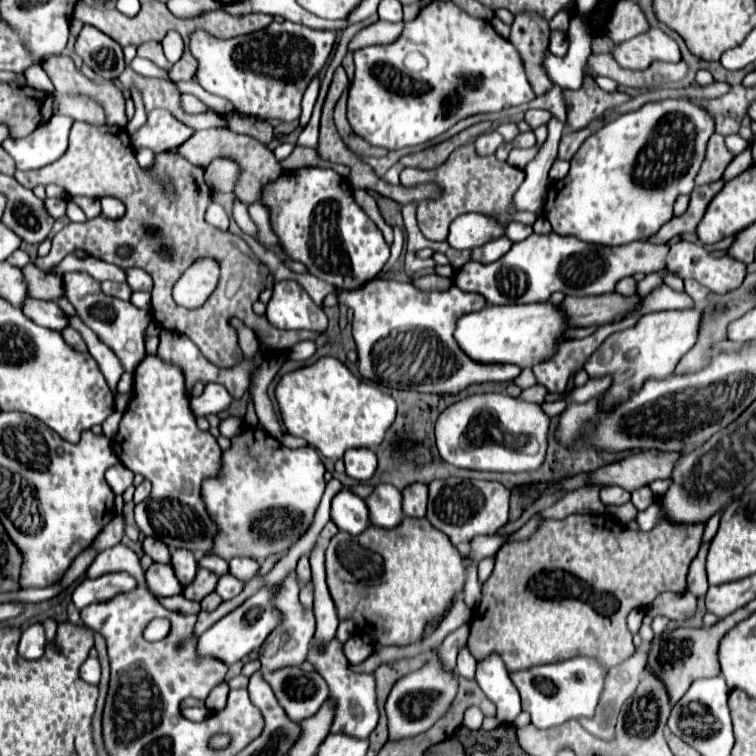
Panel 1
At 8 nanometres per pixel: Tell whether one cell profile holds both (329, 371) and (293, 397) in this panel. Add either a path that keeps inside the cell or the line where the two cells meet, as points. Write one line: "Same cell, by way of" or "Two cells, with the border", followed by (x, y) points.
Same cell, by way of (325, 381)

